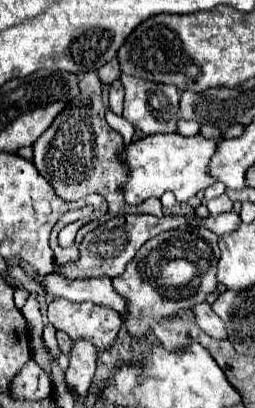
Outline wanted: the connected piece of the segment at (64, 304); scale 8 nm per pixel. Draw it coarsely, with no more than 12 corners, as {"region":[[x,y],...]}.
{"region":[[55,298],[49,322],[101,356],[117,338],[119,312]]}

